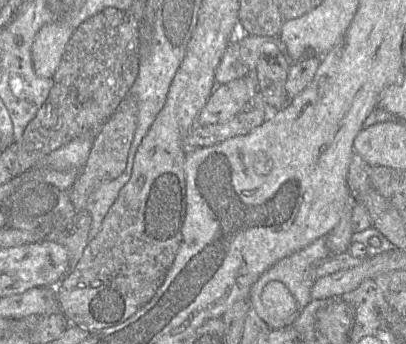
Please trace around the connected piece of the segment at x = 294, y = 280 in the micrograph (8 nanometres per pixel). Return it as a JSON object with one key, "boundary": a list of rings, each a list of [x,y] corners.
{"boundary":[[[320,237],[305,248],[281,259],[268,268],[253,284],[250,294],[250,305],[257,305],[257,298],[266,284],[282,283],[297,298],[299,312],[313,300],[310,288],[313,284],[311,268],[314,264],[328,258],[331,253],[326,245],[326,237]]]}

